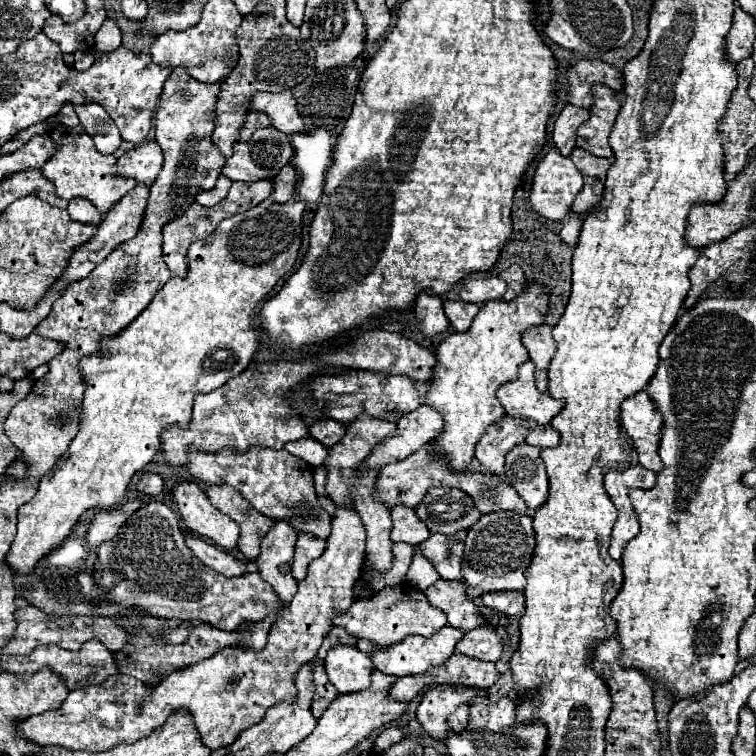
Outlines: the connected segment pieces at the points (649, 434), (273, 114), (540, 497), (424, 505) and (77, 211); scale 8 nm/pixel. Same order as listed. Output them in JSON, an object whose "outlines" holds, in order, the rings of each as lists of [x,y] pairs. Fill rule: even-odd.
{"outlines":[[[[638,392],[636,396],[624,400],[622,404],[622,426],[628,436],[634,440],[634,446],[640,456],[640,466],[652,472],[660,472],[664,468],[658,456],[658,436],[664,424],[662,414],[654,408],[654,400],[646,392]]],[[[290,90],[272,94],[260,92],[252,98],[252,110],[266,112],[272,120],[272,126],[284,134],[306,132],[306,124],[298,112],[298,102]]],[[[528,444],[514,446],[506,454],[504,476],[530,510],[540,508],[548,496],[548,476],[540,458],[540,450]]],[[[444,486],[428,488],[414,512],[428,526],[430,534],[446,536],[452,536],[458,530],[468,530],[480,518],[480,512],[474,508],[470,496],[462,490]]],[[[72,200],[68,204],[68,214],[72,220],[84,222],[84,224],[100,224],[102,220],[102,216],[98,216],[98,212],[94,212],[94,208],[86,204],[86,200]]]]}

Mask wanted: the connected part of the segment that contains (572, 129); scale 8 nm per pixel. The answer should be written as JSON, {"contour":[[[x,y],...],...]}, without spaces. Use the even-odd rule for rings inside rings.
{"contour":[[[566,104],[564,110],[560,112],[560,116],[554,124],[552,140],[554,140],[554,144],[562,156],[570,156],[574,142],[576,142],[576,130],[580,124],[586,122],[588,116],[590,116],[590,110],[578,108],[574,104]]]}

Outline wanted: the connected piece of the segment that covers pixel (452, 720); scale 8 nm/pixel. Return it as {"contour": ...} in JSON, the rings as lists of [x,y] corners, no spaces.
{"contour":[[[432,688],[416,710],[416,718],[424,730],[436,740],[444,740],[448,730],[464,732],[470,716],[470,702],[476,696],[486,696],[484,688]]]}

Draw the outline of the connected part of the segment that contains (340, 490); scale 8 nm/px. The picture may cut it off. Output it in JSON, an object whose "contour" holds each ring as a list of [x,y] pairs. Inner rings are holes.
{"contour":[[[356,416],[354,422],[346,424],[346,434],[342,442],[328,448],[328,458],[324,462],[324,468],[328,472],[326,474],[326,494],[330,500],[334,500],[336,506],[352,508],[358,512],[366,528],[366,560],[378,572],[386,572],[392,564],[392,546],[394,546],[394,542],[390,540],[392,520],[390,520],[390,508],[374,494],[374,486],[376,486],[376,480],[382,468],[380,466],[364,468],[364,460],[372,454],[372,450],[378,444],[394,436],[394,432],[396,432],[394,422],[370,418],[370,416]]]}

